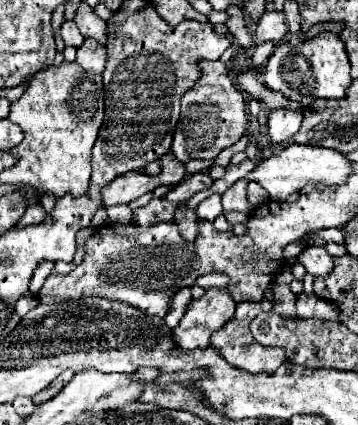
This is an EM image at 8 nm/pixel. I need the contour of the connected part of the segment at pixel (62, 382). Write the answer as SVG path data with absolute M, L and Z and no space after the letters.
M66 370L66 372L62 372L48 388L44 388L42 392L38 392L34 398L32 398L32 402L34 404L40 404L40 402L46 402L46 400L50 400L50 398L54 398L68 382L70 382L70 378L72 378L72 370Z

